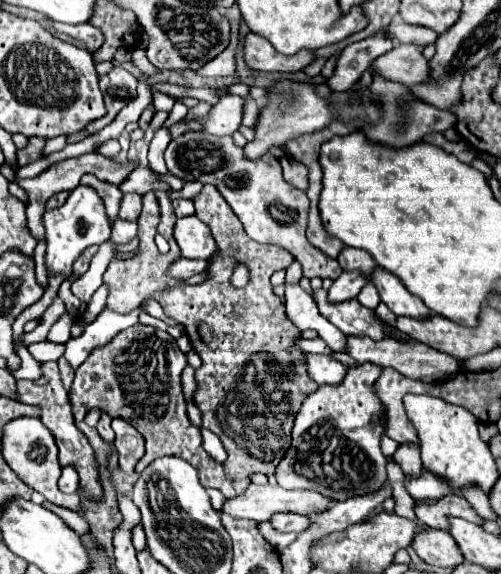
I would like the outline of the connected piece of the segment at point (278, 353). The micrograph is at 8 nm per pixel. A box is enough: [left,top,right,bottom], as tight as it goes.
[105,185,319,495]

